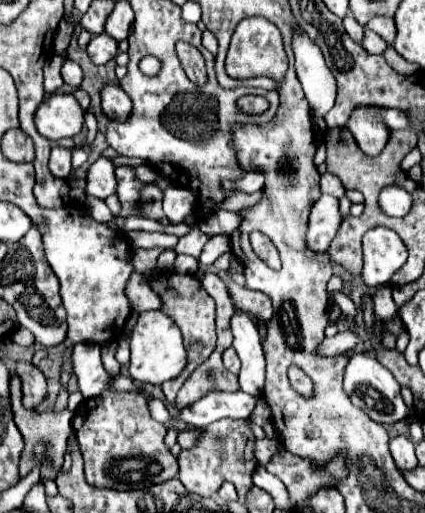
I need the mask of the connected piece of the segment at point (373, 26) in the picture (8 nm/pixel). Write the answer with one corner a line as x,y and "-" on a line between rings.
373,17
373,19
367,23
367,29
379,33
389,45
393,45
393,41
395,41
395,21
393,21
393,19

